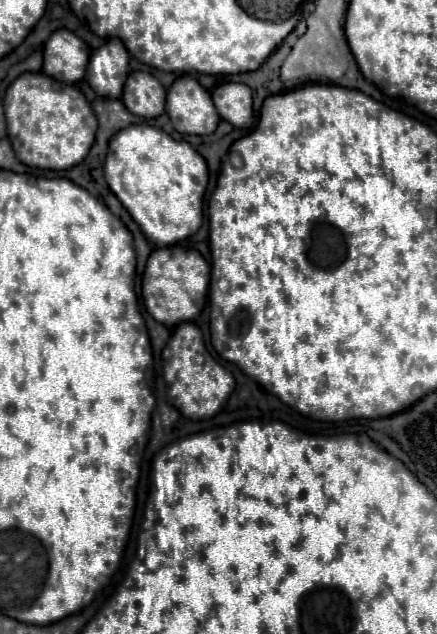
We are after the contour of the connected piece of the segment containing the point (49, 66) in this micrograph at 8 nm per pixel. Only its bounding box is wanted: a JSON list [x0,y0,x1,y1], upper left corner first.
[44,28,90,84]

